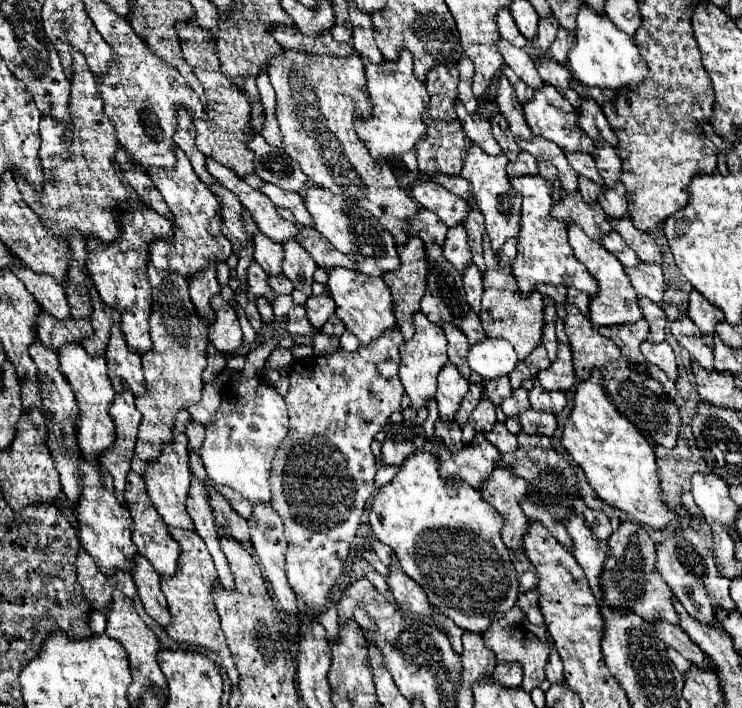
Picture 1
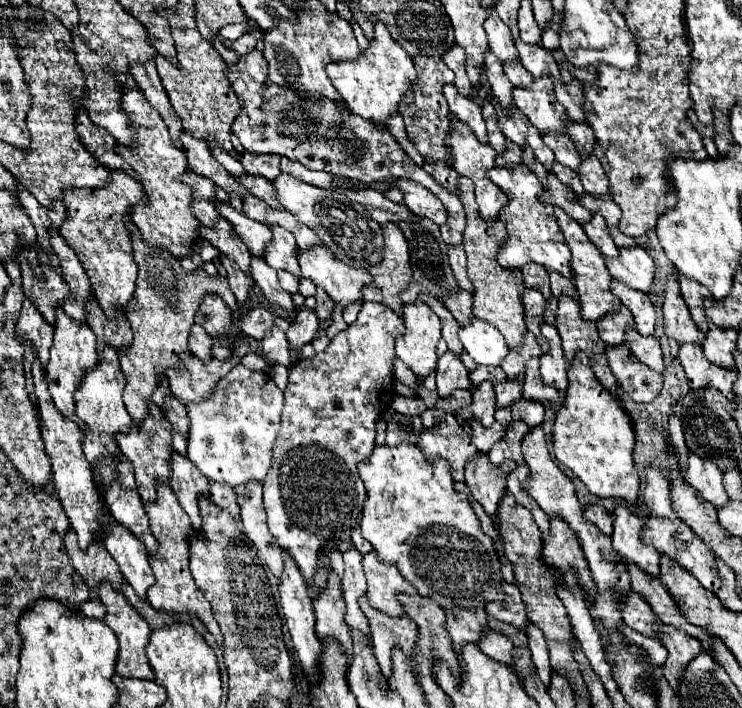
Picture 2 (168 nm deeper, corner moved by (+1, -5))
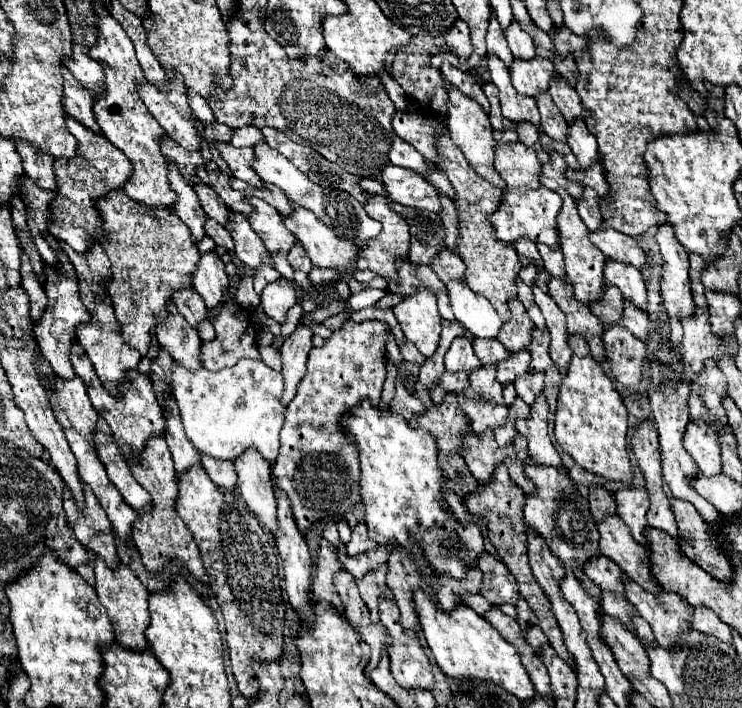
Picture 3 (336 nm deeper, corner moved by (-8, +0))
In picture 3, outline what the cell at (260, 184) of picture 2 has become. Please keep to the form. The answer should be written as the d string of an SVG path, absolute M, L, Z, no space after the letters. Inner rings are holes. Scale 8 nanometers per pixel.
M214 143L214 147L220 151L222 159L226 161L228 169L234 173L236 179L242 179L242 181L246 181L250 185L256 185L256 187L262 185L262 179L256 177L252 167L248 167L248 163L250 163L250 159L254 155L252 149L238 149L238 147L230 145L230 143Z

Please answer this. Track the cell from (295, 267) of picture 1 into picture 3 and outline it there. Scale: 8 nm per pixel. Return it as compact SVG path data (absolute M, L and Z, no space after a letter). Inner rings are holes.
M246 197L246 201L254 207L254 211L248 217L250 227L262 239L264 247L270 253L288 251L290 245L294 245L294 235L286 229L282 215L272 205L266 205L256 197Z

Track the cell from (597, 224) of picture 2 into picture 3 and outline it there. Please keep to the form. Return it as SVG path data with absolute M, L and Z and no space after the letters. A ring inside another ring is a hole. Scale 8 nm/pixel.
M584 187L584 195L582 195L582 199L576 201L576 207L578 207L580 219L586 223L586 227L590 231L598 229L602 225L602 215L598 209L598 195L594 191Z

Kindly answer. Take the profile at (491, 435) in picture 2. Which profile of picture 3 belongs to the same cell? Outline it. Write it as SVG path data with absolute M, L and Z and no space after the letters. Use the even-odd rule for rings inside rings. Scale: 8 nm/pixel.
M456 395L458 397L458 407L466 413L472 431L482 433L488 427L498 427L502 425L502 421L506 421L508 415L508 407L506 405L496 405L492 401L482 401L482 399L468 399L464 395Z

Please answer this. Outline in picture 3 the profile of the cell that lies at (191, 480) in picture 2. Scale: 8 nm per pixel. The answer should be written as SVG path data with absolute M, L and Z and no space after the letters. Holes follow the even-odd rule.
M172 395L166 397L164 417L166 417L164 435L166 435L166 443L170 447L176 471L184 473L188 467L200 465L200 453L198 453L198 449L194 449L194 445L190 445L190 441L184 433L182 419L180 419L180 413L178 413L178 407L176 407L176 401Z

